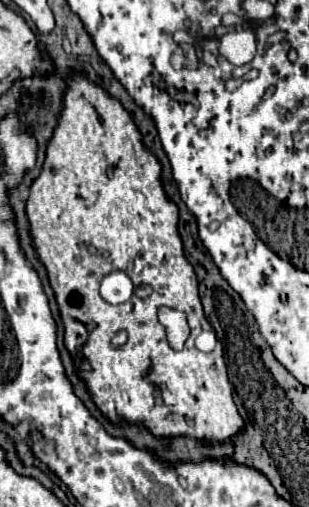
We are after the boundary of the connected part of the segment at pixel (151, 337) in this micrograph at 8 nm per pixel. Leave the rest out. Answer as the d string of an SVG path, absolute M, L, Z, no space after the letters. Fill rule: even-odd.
M71 72L67 76L63 110L47 144L41 174L31 184L27 210L33 248L37 250L41 262L47 264L53 292L57 294L59 290L65 348L69 354L77 356L77 362L81 362L81 356L85 358L89 368L77 368L77 376L85 382L87 392L101 414L109 422L117 424L145 424L145 428L157 438L189 436L201 442L201 446L225 444L233 434L241 434L241 430L245 430L245 422L241 422L241 414L237 414L237 406L233 402L223 346L217 344L213 352L199 352L195 348L195 338L203 330L211 330L211 326L203 316L197 276L185 258L183 242L177 230L179 208L173 200L169 200L161 184L161 162L143 144L139 128L121 102L91 82L85 72ZM113 270L127 272L135 286L151 284L151 296L145 300L131 296L129 302L119 306L105 302L99 296L99 282ZM159 306L173 306L175 310L185 310L187 314L191 336L181 352L175 352L167 342L165 326L157 320ZM121 330L127 332L127 342L115 350L111 340ZM171 412L175 414L175 420L169 418Z

